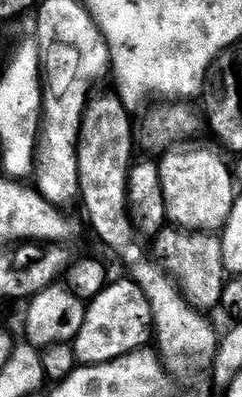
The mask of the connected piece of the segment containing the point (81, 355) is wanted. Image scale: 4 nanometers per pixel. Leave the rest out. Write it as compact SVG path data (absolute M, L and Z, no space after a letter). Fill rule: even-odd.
M133 278L109 282L103 290L91 296L87 309L86 321L82 321L82 329L71 344L77 364L114 362L132 351L149 346L148 334L154 331L152 309L146 293Z

